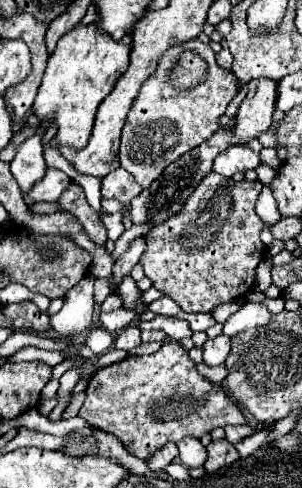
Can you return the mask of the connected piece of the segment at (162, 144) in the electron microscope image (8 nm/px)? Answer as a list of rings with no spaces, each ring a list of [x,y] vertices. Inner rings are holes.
[[[198,38],[184,42],[184,46],[170,46],[170,50],[158,60],[158,70],[142,84],[142,90],[138,90],[138,96],[134,98],[126,126],[122,128],[118,152],[120,166],[128,170],[142,188],[150,186],[162,174],[162,170],[170,166],[170,162],[176,162],[184,152],[200,146],[206,142],[206,138],[216,134],[220,128],[220,118],[224,116],[226,106],[238,94],[240,86],[240,80],[232,72],[220,68],[212,48]],[[182,50],[198,50],[198,54],[208,62],[208,82],[196,86],[194,90],[176,90],[166,84],[168,70],[180,57]]]

